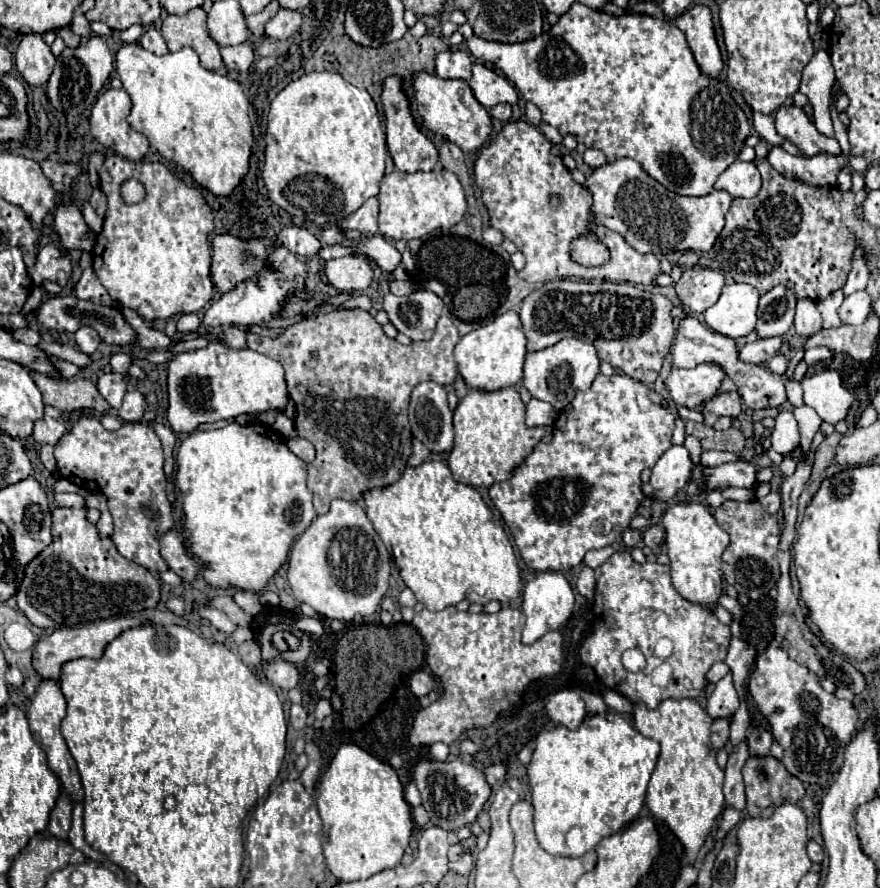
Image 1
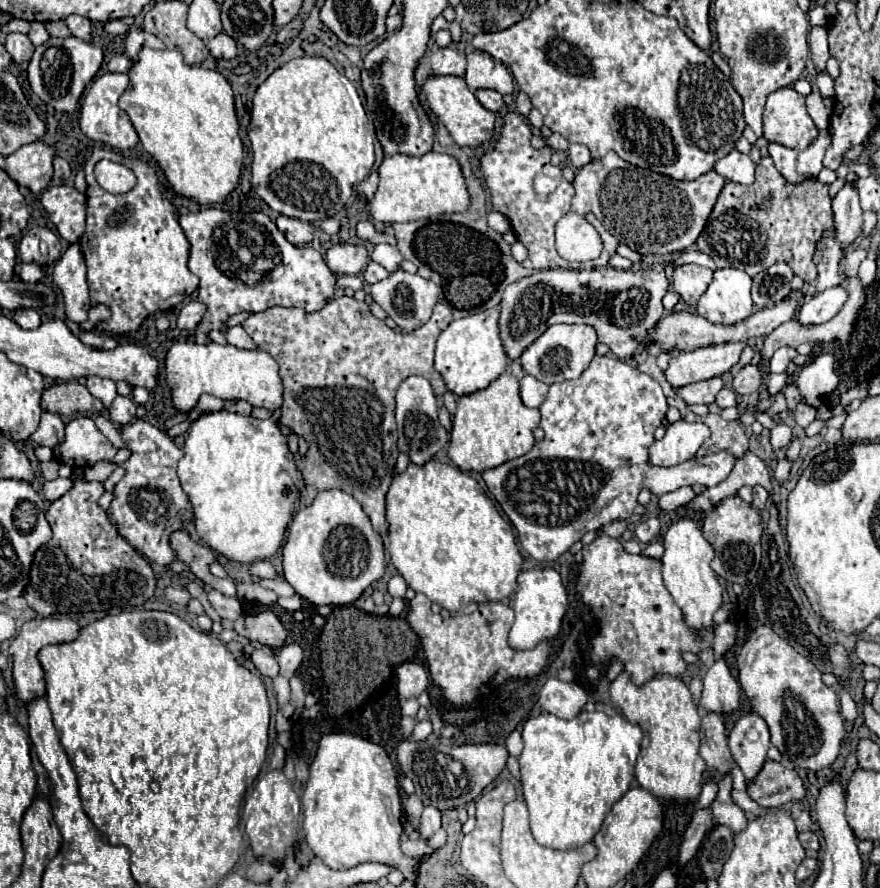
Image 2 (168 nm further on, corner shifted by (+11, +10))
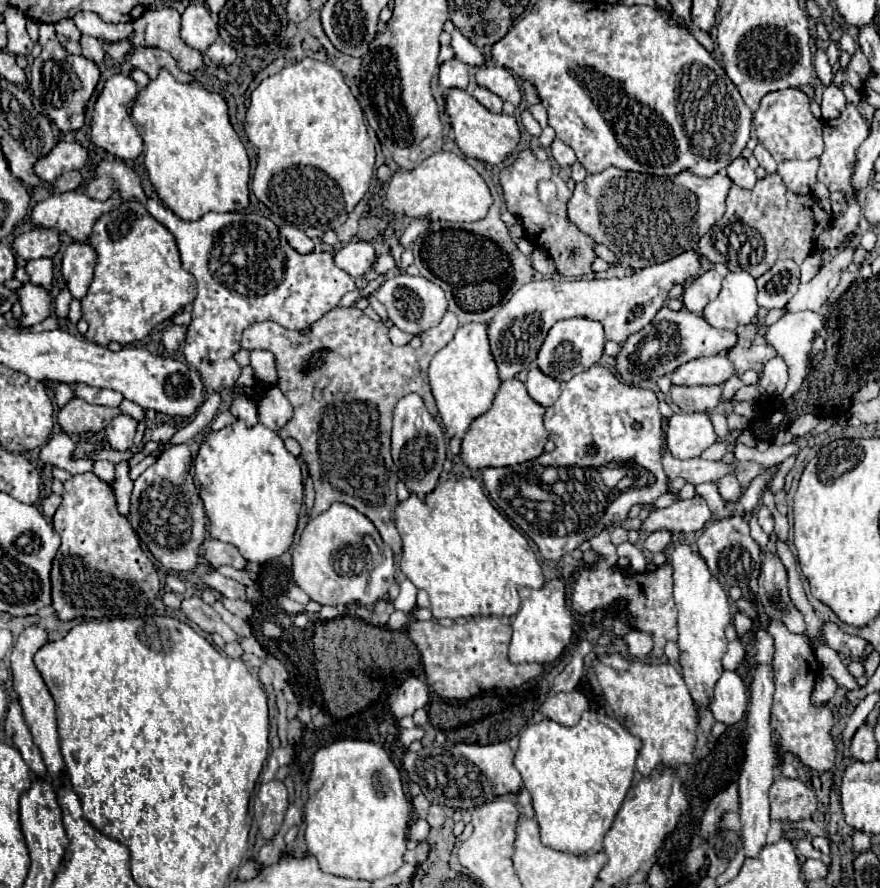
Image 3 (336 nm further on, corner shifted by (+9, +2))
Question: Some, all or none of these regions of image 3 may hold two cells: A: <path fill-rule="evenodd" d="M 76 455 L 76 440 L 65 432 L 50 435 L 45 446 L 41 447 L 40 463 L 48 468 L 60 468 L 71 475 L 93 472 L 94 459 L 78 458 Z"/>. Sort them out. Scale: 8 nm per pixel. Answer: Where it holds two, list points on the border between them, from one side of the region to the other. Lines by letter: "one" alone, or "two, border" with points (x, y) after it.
A: one

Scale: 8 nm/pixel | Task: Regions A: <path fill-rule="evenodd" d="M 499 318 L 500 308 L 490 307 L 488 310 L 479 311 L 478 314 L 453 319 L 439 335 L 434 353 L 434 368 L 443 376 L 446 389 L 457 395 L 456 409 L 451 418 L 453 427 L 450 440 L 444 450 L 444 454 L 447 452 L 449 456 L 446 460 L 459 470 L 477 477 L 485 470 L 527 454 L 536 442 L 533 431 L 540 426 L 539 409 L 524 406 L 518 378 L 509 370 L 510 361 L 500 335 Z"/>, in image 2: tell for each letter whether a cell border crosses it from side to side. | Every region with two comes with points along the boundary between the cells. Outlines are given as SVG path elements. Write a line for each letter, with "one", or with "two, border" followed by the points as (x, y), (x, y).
A: two, border (508, 370), (501, 373), (485, 387), (457, 397)

